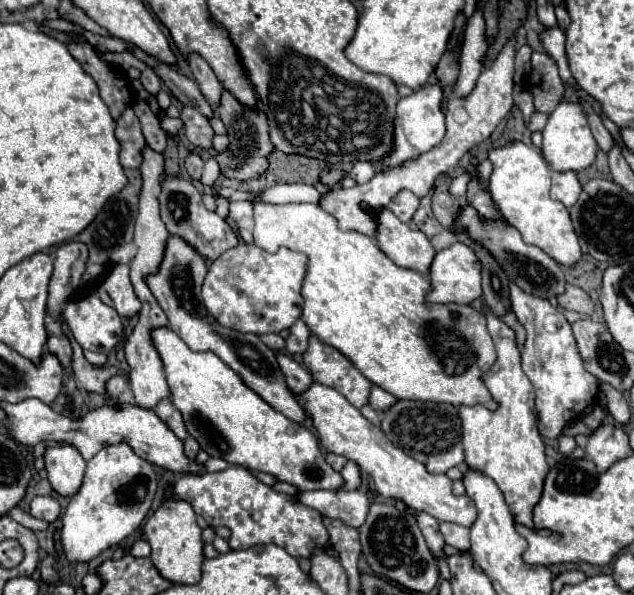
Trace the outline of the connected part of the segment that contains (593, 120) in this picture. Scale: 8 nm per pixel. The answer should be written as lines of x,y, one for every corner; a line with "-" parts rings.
582,101
582,105
584,105
586,113
588,113
588,119
590,119
590,129
592,129
592,135
594,135
594,139
596,139
598,147
600,147
600,149
608,155
608,153
610,153
610,149
614,147
614,139
612,139
612,135
606,131
606,127
602,125
600,117
592,111
592,107
590,107
586,101

